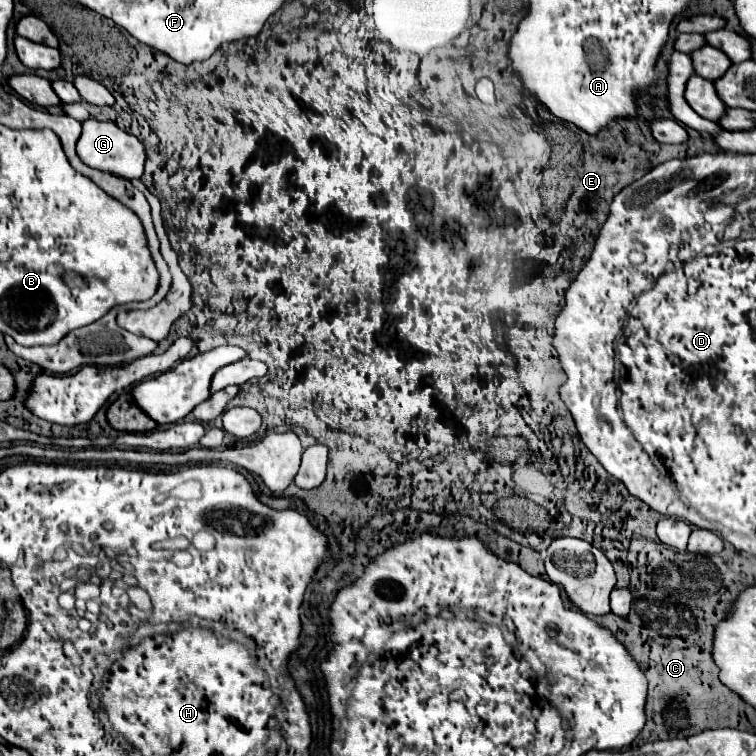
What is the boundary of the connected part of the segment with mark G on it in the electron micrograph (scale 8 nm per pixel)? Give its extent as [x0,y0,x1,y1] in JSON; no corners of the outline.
[77,121,145,179]

